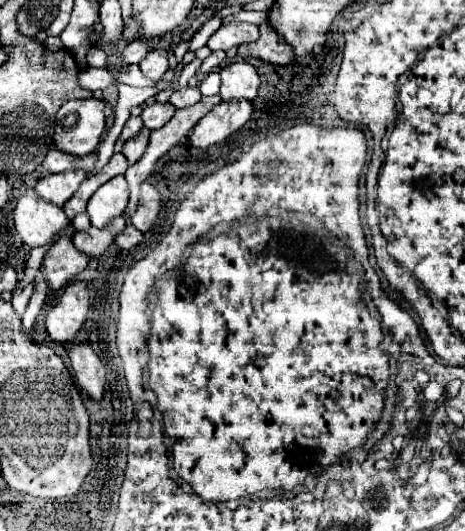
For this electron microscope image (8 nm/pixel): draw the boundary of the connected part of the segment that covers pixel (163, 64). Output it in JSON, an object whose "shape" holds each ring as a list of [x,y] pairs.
{"shape":[[[151,49],[147,53],[147,57],[139,63],[139,69],[145,77],[151,77],[153,81],[159,81],[165,75],[165,71],[169,69],[167,51],[165,49]]]}

